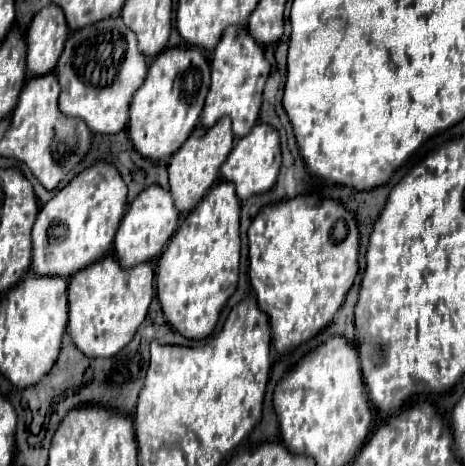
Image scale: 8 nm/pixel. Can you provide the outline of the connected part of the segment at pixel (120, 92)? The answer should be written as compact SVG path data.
M107 17L105 21L97 21L97 25L77 29L77 33L67 37L55 69L61 85L61 113L83 119L91 133L119 133L129 121L129 105L133 93L145 81L147 67L145 53L141 53L133 31L121 21L121 17Z

